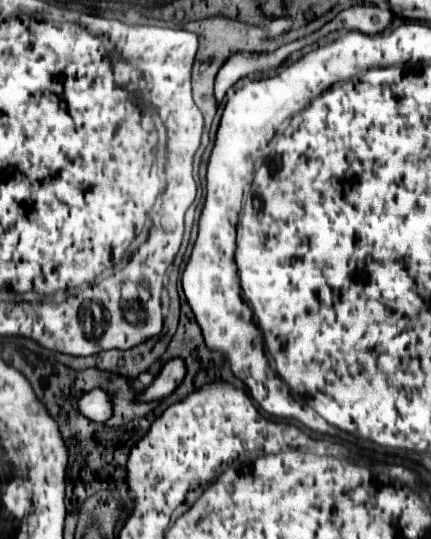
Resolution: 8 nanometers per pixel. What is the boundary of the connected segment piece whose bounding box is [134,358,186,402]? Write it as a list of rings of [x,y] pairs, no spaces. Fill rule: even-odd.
[[[180,358],[170,360],[170,362],[160,370],[160,374],[154,378],[154,382],[152,382],[146,390],[138,392],[138,394],[134,396],[134,400],[136,400],[136,402],[154,402],[154,400],[166,398],[168,394],[172,394],[172,392],[176,390],[176,386],[182,382],[184,374],[186,374],[184,362],[182,362]]]

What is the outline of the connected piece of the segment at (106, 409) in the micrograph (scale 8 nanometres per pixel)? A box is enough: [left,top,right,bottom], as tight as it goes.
[78,390,112,424]

